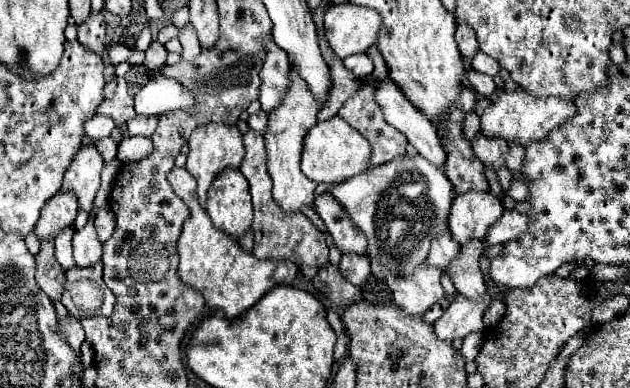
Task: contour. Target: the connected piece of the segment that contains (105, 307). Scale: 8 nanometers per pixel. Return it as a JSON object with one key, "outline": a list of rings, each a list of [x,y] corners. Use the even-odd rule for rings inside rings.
{"outline":[[[95,263],[93,267],[73,267],[65,273],[65,287],[61,295],[61,303],[67,311],[85,319],[91,315],[109,317],[113,313],[115,297],[103,283],[103,263]]]}

